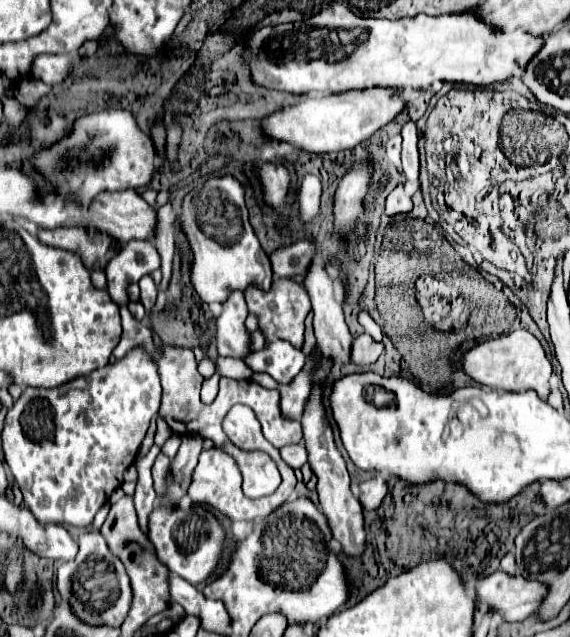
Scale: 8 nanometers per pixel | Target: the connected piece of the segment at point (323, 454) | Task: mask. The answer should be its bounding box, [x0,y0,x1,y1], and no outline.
[301,357,365,557]

